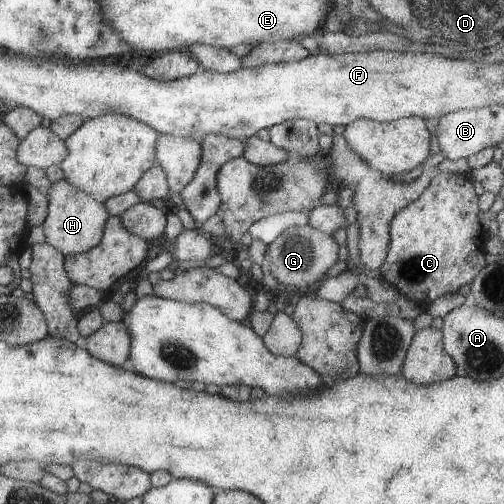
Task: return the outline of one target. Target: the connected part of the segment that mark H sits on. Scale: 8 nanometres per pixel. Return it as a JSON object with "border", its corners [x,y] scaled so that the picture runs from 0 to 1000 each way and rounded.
{"border":[[[127,353],[107,363],[101,363],[87,377],[93,395],[93,421],[83,440],[83,458],[87,460],[89,480],[99,484],[109,496],[115,496],[123,506],[157,504],[192,488],[200,476],[204,450],[216,423],[210,419],[202,401],[190,399],[179,385],[167,383],[151,369],[139,367]]]}

